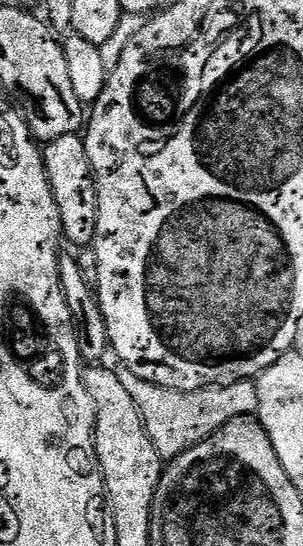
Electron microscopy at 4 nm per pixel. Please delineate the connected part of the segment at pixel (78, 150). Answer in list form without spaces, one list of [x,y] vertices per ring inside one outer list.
[[[75,133],[62,135],[62,139],[47,142],[42,152],[50,191],[54,193],[54,203],[58,203],[58,215],[62,219],[63,240],[75,247],[91,246],[96,240],[98,227],[98,195],[83,136]]]

